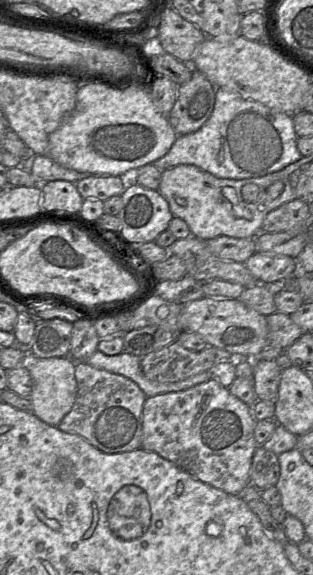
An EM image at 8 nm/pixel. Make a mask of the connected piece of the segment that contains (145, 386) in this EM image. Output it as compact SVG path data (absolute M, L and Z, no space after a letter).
M96 350L86 362L97 369L103 369L131 379L147 397L161 393L181 391L211 379L210 373L207 370L179 382L160 383L152 381L147 379L142 372L140 365L141 357L125 351L109 356Z

